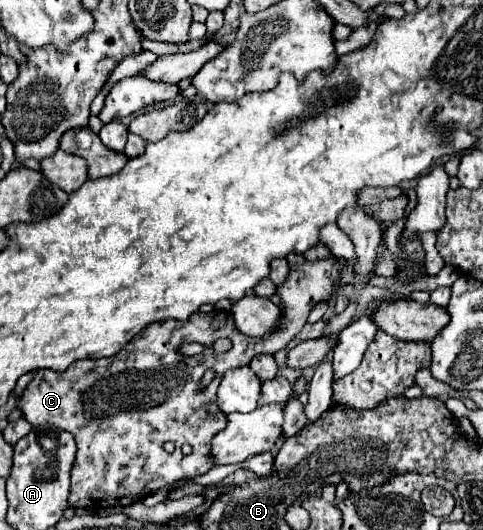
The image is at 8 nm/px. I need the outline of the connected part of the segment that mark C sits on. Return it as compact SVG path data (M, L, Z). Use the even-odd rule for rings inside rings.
M333 259L325 261L305 261L299 267L291 267L289 279L277 287L277 293L283 301L283 323L277 329L277 333L271 333L267 337L245 337L241 331L237 331L233 315L227 311L213 311L213 313L193 313L189 321L163 321L153 323L145 327L121 353L113 357L103 357L103 359L81 359L73 361L69 369L65 371L53 371L53 369L43 369L37 371L35 379L27 385L21 397L17 397L17 407L23 411L23 417L31 421L31 425L53 425L59 429L67 429L75 441L77 441L77 457L71 469L71 493L69 493L69 507L73 509L87 509L91 513L105 511L111 507L123 507L131 505L135 501L141 501L143 497L155 493L161 487L171 485L173 481L179 479L191 479L205 475L211 467L213 461L209 461L209 441L225 429L227 417L221 413L217 405L217 385L221 383L221 377L227 369L243 367L249 365L249 361L259 355L259 353L275 353L283 349L307 323L307 317L311 309L325 299L331 299L339 289L335 283L339 281L339 269L341 269L343 259L337 263ZM217 337L229 337L233 341L233 347L229 353L223 353L219 357L213 355L211 343ZM183 343L205 343L209 349L203 351L201 355L185 357L179 347ZM207 369L215 371L215 379L211 385L201 389L201 377ZM173 441L175 451L165 453L163 443ZM189 443L193 447L191 455L181 453L181 445Z

